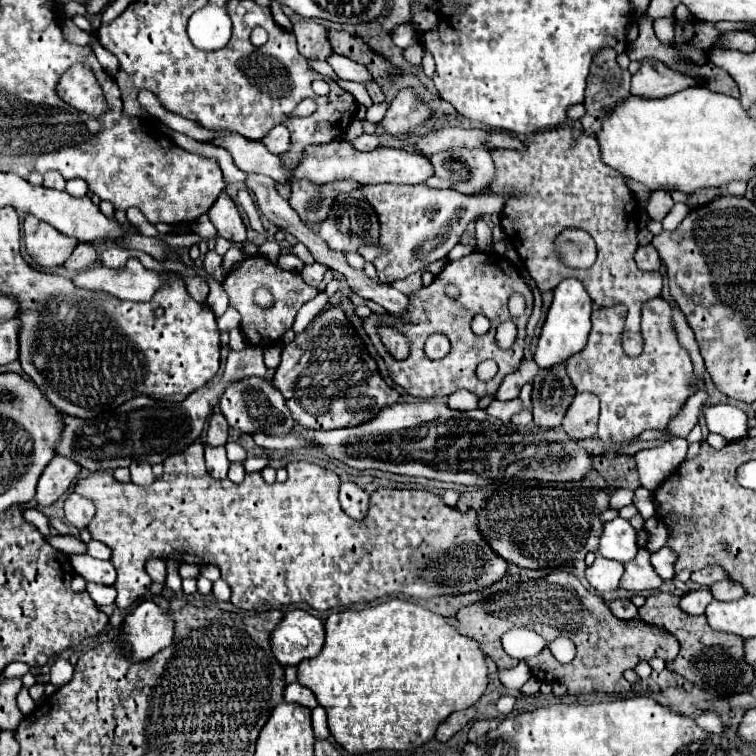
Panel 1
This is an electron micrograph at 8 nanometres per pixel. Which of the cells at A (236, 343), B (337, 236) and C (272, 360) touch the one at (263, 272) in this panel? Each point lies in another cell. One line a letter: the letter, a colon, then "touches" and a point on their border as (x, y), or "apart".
A: touches (245, 337)
B: apart
C: touches (271, 345)

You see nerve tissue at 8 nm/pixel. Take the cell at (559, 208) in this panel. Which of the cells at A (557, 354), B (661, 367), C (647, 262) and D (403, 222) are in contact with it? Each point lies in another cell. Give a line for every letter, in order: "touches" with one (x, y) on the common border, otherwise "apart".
A: touches (581, 284)
B: touches (624, 325)
C: touches (638, 266)
D: touches (505, 199)

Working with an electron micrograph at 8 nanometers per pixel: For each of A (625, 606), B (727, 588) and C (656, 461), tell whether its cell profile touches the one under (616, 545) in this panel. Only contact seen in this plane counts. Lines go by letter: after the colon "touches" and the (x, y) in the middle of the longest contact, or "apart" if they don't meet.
A: apart
B: apart
C: apart

